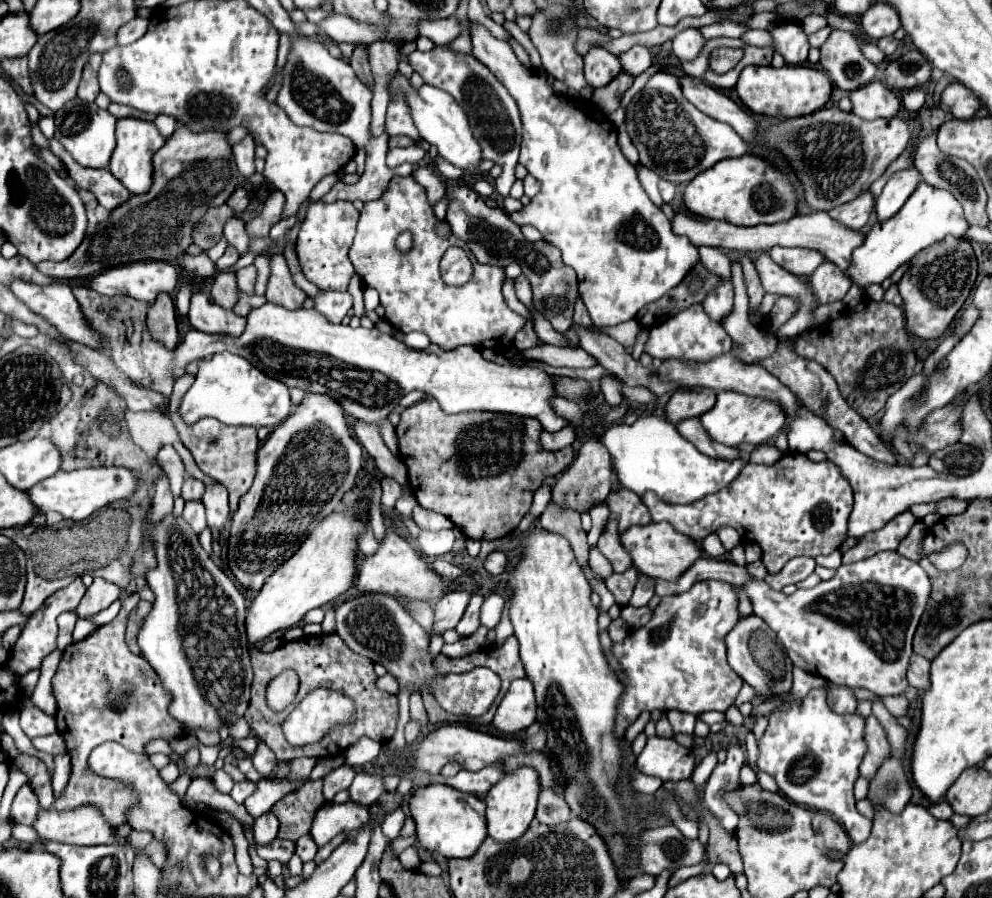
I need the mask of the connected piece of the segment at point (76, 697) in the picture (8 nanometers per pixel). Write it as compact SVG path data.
M123 592L119 596L123 602L119 614L105 626L99 626L91 636L81 642L73 642L65 648L59 662L57 674L53 676L53 694L57 698L57 732L67 742L67 752L71 756L71 778L61 798L55 800L55 810L75 810L79 806L95 806L101 810L111 826L125 822L123 806L135 798L131 790L123 790L119 782L99 778L87 770L87 758L93 748L103 742L117 742L129 752L143 752L143 746L153 738L171 738L183 730L169 716L167 708L171 698L163 692L159 676L151 670L151 664L133 654L125 644L125 624L127 614L141 600L139 594Z

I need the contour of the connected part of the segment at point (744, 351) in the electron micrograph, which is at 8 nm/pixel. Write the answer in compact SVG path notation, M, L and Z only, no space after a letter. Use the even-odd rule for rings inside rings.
M733 262L731 272L735 288L735 308L733 314L723 322L723 328L727 328L727 334L733 340L733 356L739 358L739 362L759 364L775 352L779 340L775 338L775 334L753 326L747 318L747 294L743 284L741 262Z

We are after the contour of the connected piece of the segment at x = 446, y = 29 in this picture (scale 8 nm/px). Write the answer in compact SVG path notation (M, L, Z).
M445 18L445 20L435 20L435 22L421 22L419 24L419 34L429 36L435 44L447 44L455 40L461 34L463 26L459 18Z

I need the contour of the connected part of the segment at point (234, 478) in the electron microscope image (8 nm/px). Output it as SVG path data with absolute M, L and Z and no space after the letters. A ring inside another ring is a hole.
M181 376L175 380L173 392L169 396L169 418L173 420L181 442L185 444L185 448L193 454L197 466L209 474L213 480L221 482L223 486L227 486L229 490L229 508L231 512L235 512L235 506L239 502L239 498L251 488L253 476L255 476L255 452L259 448L259 440L257 440L257 428L255 426L227 426L219 420L213 418L203 418L199 420L195 426L187 426L179 414L177 414L177 406L183 398L183 394L191 388L193 384L193 376Z

